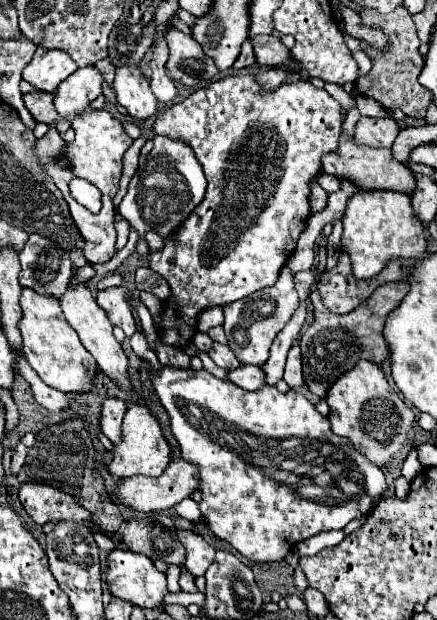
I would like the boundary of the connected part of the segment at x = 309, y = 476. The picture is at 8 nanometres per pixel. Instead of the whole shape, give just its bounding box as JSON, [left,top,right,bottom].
[149,365,387,561]

